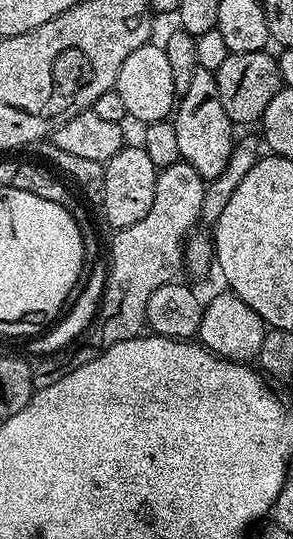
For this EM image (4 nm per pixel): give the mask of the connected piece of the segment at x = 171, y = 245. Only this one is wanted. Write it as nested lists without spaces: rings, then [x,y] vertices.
[[[179,161],[158,171],[152,209],[148,209],[148,213],[144,213],[144,217],[140,217],[136,225],[128,225],[113,232],[114,240],[110,243],[106,288],[102,299],[98,302],[98,311],[94,315],[94,320],[73,343],[69,343],[63,350],[53,351],[51,355],[39,355],[33,360],[30,372],[35,388],[52,385],[72,369],[80,369],[80,365],[88,365],[88,361],[95,359],[99,351],[106,351],[120,341],[128,341],[143,334],[146,327],[148,297],[152,297],[152,293],[156,293],[160,285],[175,282],[179,278],[178,270],[180,272],[183,270],[188,240],[195,230],[193,227],[199,225],[202,218],[201,205],[204,202],[206,188],[207,180],[202,179],[200,173],[196,173],[196,169],[192,169],[192,165],[187,163]]]

